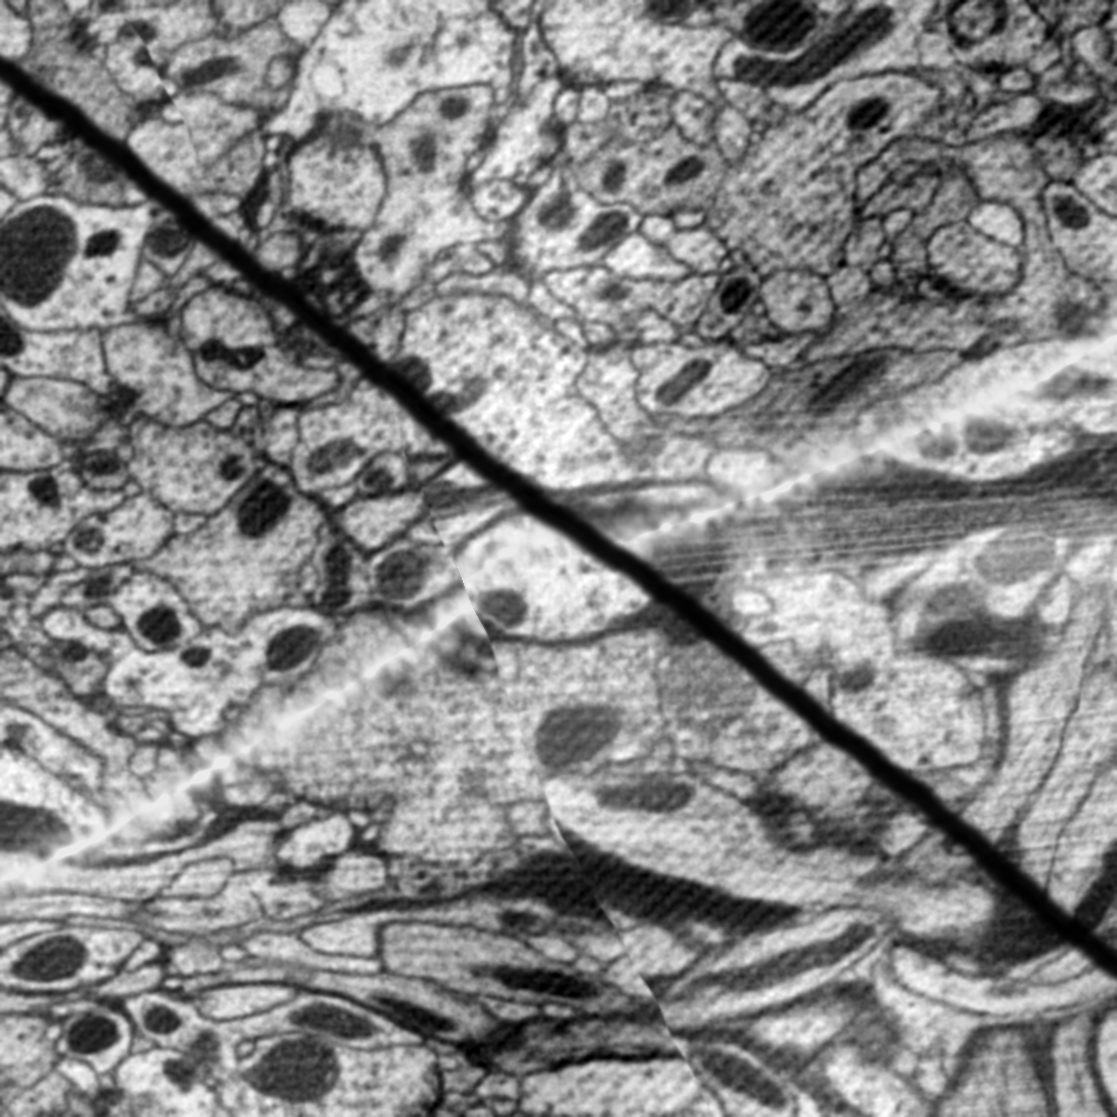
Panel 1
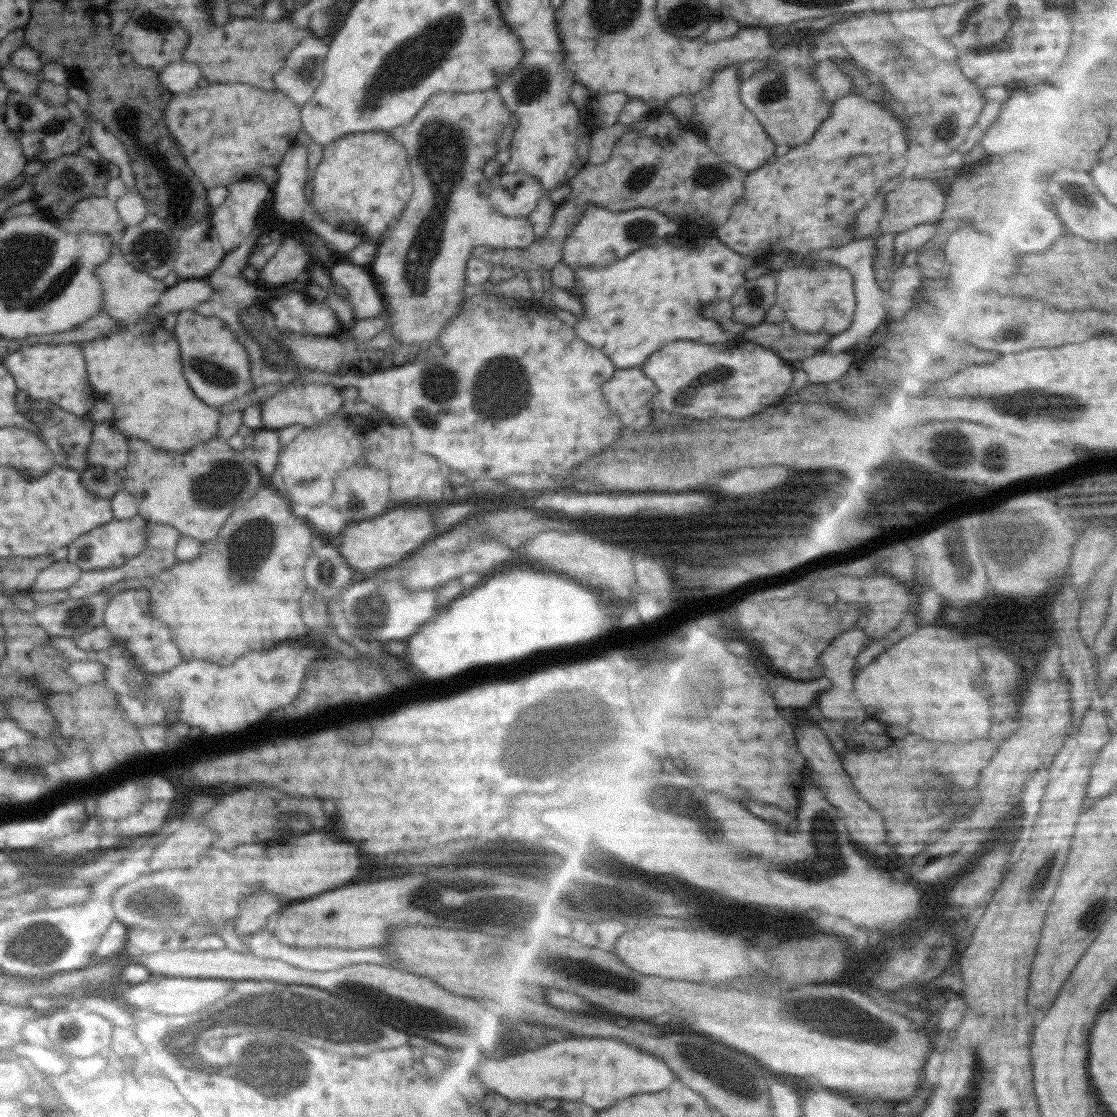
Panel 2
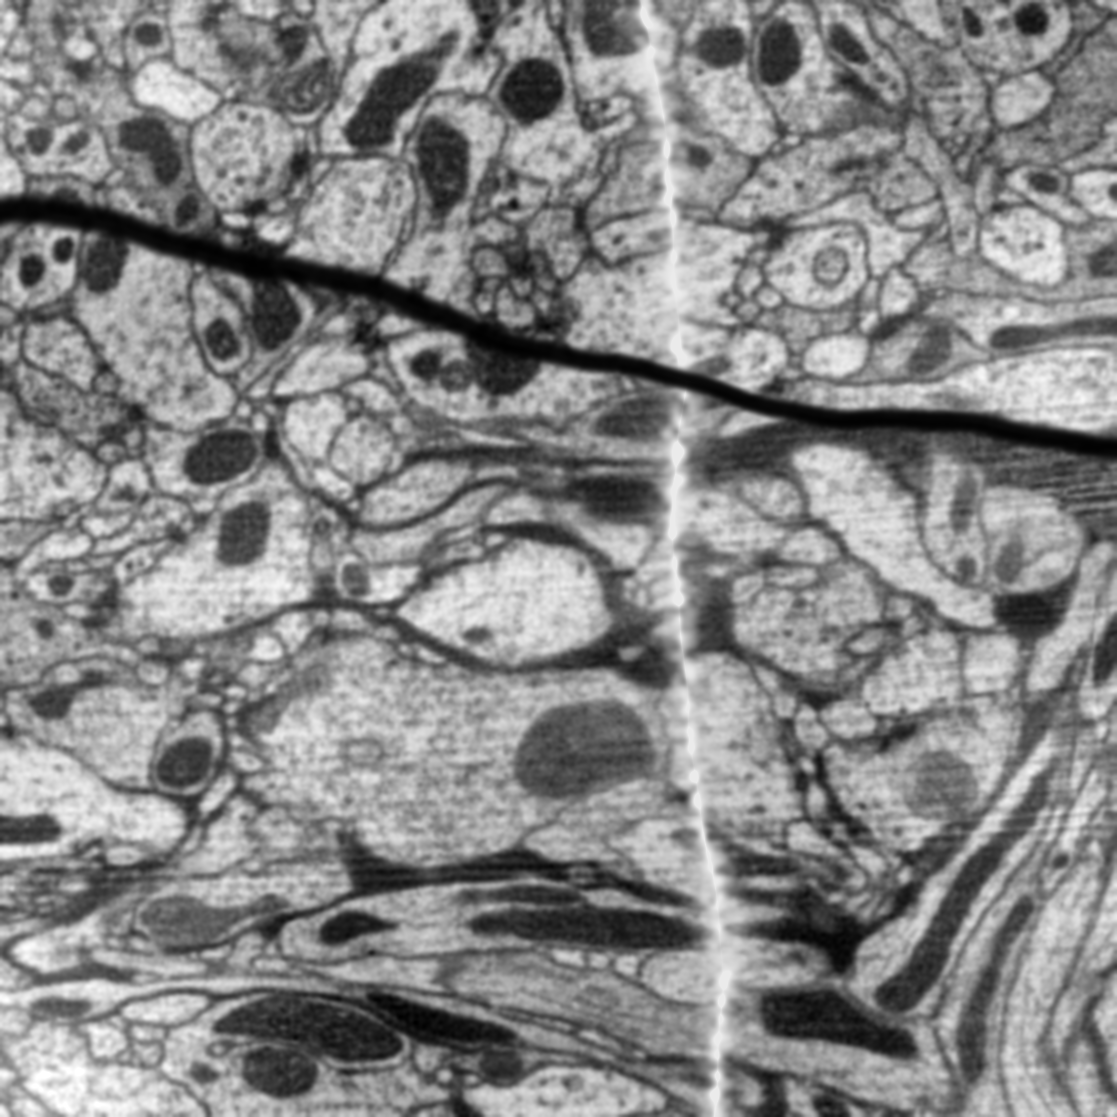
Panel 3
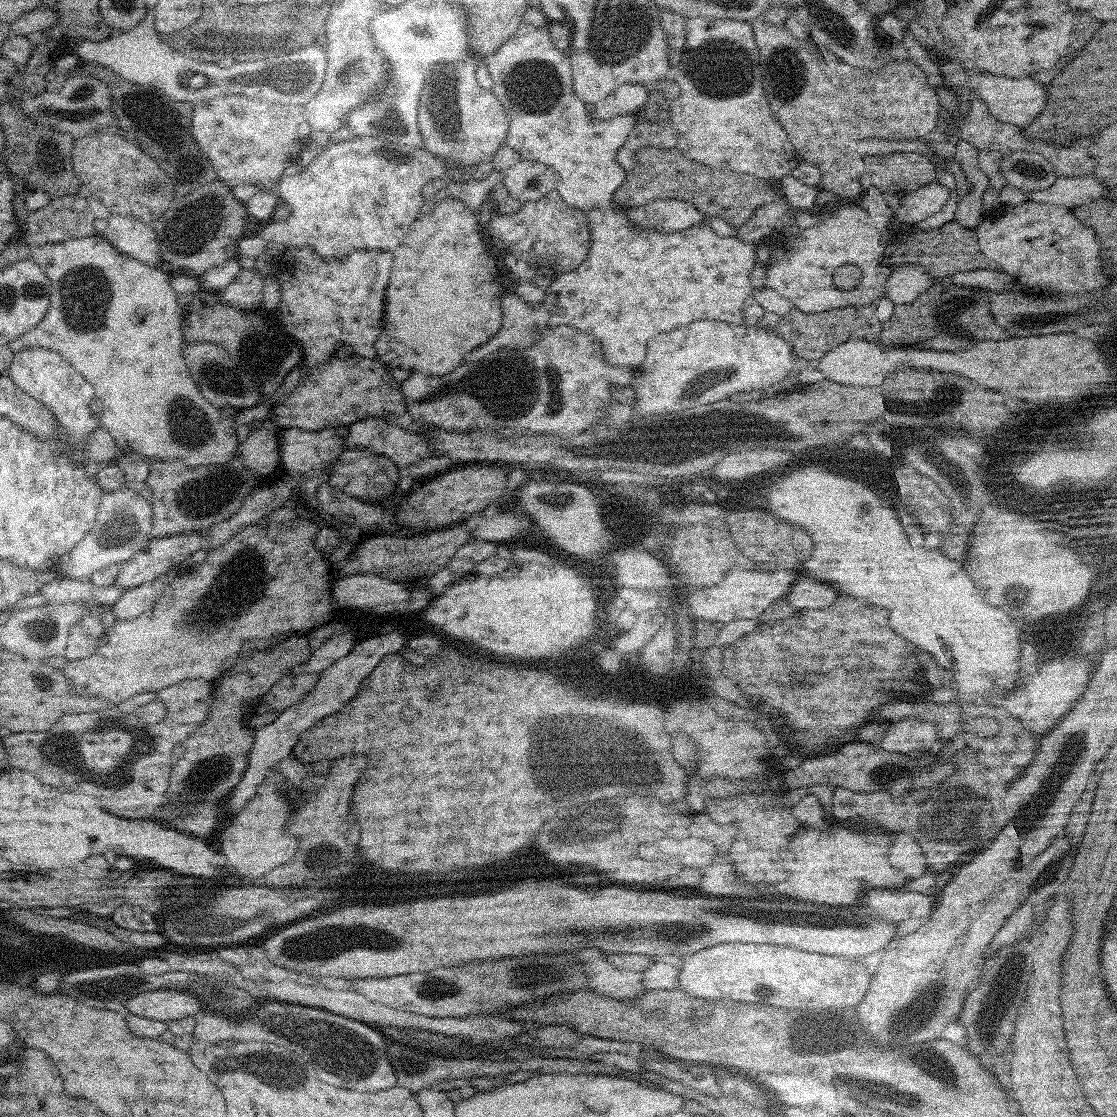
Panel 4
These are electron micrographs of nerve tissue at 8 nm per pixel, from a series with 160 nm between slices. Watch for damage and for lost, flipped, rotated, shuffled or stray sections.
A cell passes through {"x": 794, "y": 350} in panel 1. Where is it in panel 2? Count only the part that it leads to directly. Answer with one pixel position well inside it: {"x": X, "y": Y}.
{"x": 858, "y": 258}

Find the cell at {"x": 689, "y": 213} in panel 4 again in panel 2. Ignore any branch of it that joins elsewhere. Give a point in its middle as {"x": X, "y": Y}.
{"x": 601, "y": 237}

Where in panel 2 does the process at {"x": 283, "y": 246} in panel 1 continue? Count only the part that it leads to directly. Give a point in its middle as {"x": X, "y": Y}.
{"x": 292, "y": 259}

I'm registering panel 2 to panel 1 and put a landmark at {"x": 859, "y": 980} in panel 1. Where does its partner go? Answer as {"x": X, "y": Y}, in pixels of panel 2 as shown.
{"x": 850, "y": 992}

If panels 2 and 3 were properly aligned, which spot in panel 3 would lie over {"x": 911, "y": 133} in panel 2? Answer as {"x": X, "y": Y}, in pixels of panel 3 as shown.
{"x": 912, "y": 120}

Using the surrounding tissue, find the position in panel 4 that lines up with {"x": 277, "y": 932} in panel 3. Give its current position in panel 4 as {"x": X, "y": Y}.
{"x": 281, "y": 942}

